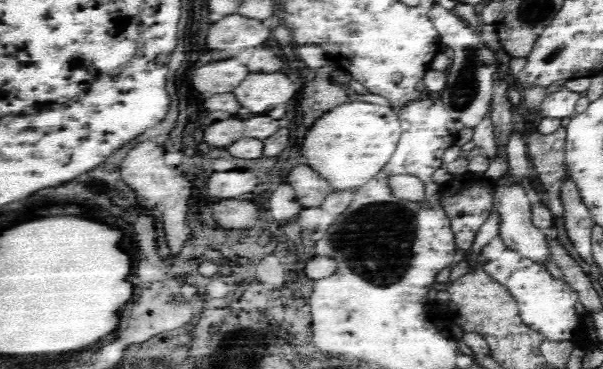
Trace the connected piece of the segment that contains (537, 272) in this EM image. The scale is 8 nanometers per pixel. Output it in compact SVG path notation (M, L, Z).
M504 249L502 257L498 257L494 263L486 263L482 267L494 281L502 283L518 301L520 319L526 327L542 333L546 341L572 341L578 343L580 337L580 321L574 315L574 301L578 299L578 293L564 281L554 281L546 267L534 263L532 259L526 259L518 255L514 249Z

